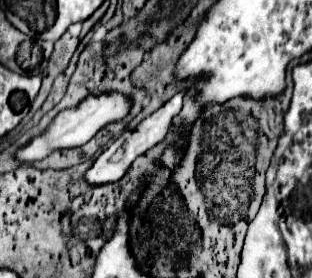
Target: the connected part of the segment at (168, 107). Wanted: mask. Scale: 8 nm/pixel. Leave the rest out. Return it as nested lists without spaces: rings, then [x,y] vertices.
[[[176,93],[170,101],[166,101],[158,111],[154,111],[150,117],[142,119],[134,129],[124,131],[114,143],[110,143],[92,163],[92,167],[84,173],[84,181],[88,185],[106,185],[106,183],[114,183],[118,179],[122,179],[122,175],[128,171],[130,163],[138,157],[144,155],[150,147],[156,147],[158,143],[162,143],[170,131],[170,121],[174,115],[178,115],[178,111],[182,109],[182,95]]]

